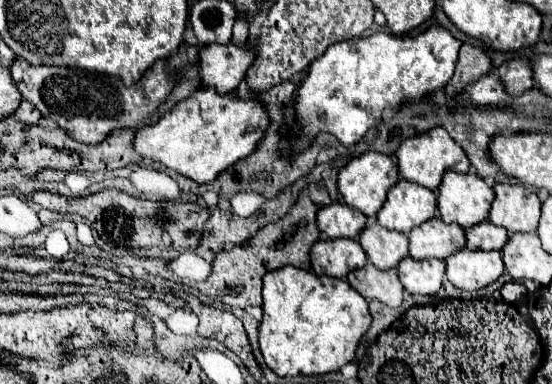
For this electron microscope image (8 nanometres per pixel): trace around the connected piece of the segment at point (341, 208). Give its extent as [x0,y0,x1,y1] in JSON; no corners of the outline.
[316,203,366,239]

